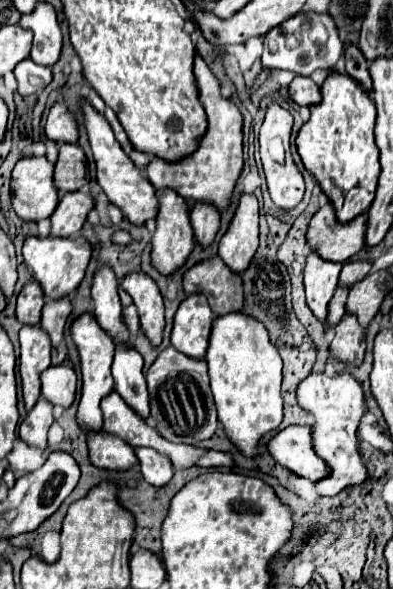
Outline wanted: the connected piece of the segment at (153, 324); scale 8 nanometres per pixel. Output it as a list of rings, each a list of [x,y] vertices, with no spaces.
[[[131,273],[121,281],[121,287],[131,295],[137,307],[141,319],[141,331],[149,339],[151,347],[159,347],[165,317],[163,317],[163,299],[155,281],[145,273]]]

